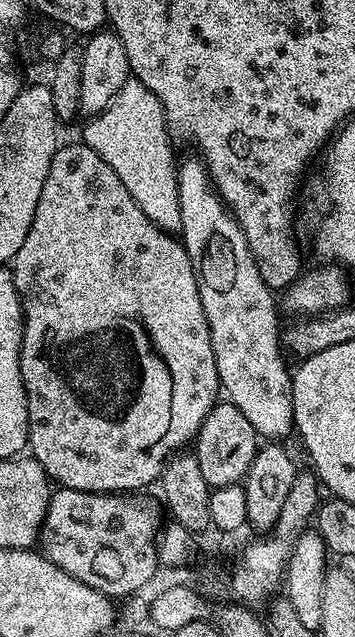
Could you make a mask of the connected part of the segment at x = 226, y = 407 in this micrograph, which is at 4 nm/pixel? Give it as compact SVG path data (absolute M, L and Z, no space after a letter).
M218 402L206 414L202 426L194 441L194 455L202 469L202 478L213 489L226 487L228 484L239 484L247 476L250 466L256 457L258 437L254 426L242 415L238 406L227 402Z

